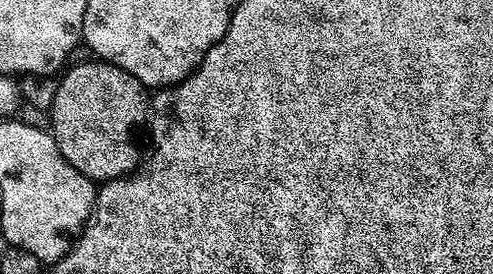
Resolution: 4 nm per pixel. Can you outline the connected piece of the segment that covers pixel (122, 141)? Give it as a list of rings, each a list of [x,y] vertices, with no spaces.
[[[103,61],[91,62],[80,63],[77,67],[69,66],[59,76],[50,112],[50,133],[62,157],[66,157],[66,161],[70,161],[70,165],[74,165],[74,169],[78,169],[78,173],[82,173],[87,179],[120,179],[129,171],[135,171],[138,166],[138,154],[136,155],[136,147],[132,144],[132,130],[139,125],[143,115],[145,118],[146,88],[137,79],[130,77],[126,69],[118,69],[114,64]]]

